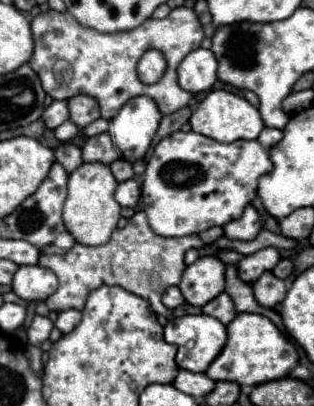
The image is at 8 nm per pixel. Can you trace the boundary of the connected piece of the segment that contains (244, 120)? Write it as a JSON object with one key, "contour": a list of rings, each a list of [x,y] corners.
{"contour":[[[211,91],[193,111],[191,115],[191,129],[205,137],[211,137],[221,143],[233,143],[239,139],[257,139],[259,131],[263,129],[263,119],[259,111],[241,95],[229,91]]]}

